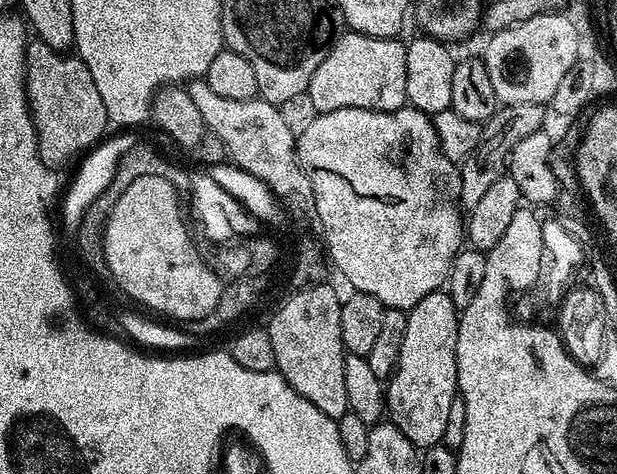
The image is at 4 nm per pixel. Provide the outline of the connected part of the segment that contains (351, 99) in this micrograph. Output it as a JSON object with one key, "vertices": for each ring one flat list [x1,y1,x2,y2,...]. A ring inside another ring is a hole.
{"vertices":[[345,31,334,42,330,54,326,54,326,58,322,58,318,70,314,70,314,78,310,78,306,100,316,107,317,113,333,112,343,108,365,108,375,112,393,112,405,107,408,104,405,41,400,38,383,40,361,32]]}

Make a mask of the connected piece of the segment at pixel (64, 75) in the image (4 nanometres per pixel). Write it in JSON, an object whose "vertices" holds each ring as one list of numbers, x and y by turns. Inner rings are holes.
{"vertices":[[38,38,29,39,24,50,24,92,28,96,28,108,32,111,36,127,40,157,49,166,60,169,67,164,75,165,105,139,106,130,110,128,106,106,98,95,98,86,94,86,94,78,90,78,90,70,86,70,86,62,82,62,79,56,48,46]]}

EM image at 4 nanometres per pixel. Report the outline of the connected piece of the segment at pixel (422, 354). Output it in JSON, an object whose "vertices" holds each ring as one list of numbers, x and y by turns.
{"vertices":[[437,290,426,294,426,298,422,298,422,302,418,302,414,307,407,309,408,321,406,322,406,338,402,341,402,354,396,363,396,370,392,373,386,384,386,412,390,417,391,423,398,426,398,430,402,430,402,434,406,434,406,438,410,438,410,442,416,449,423,450,432,448,435,444,441,443,446,434,446,422,450,418,450,406,454,402,454,398,458,394,456,386,456,343,458,342,458,326,460,325,460,317,458,310,454,306,454,302,448,297,447,291]]}

